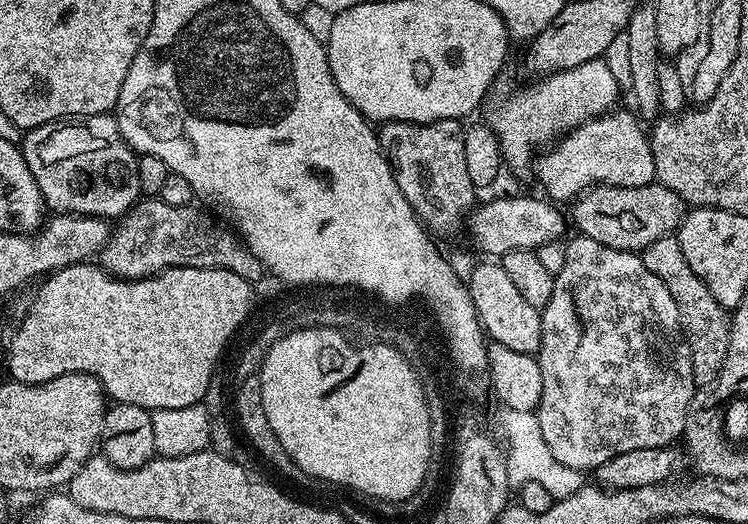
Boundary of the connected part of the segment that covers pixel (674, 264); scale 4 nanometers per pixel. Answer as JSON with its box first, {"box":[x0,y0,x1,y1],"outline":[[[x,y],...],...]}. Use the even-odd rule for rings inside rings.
{"box":[639,235,732,386],"outline":[[[679,235],[663,236],[656,242],[650,242],[650,246],[639,253],[639,258],[646,270],[650,270],[650,274],[658,274],[658,278],[662,278],[662,286],[670,290],[670,298],[674,298],[674,306],[678,306],[680,328],[690,346],[694,382],[698,386],[711,384],[718,378],[722,362],[726,362],[726,350],[730,350],[732,322],[729,309],[720,305],[718,298],[706,290],[706,282],[702,282],[702,278],[690,270],[690,262],[686,262],[686,257],[682,254]]]}

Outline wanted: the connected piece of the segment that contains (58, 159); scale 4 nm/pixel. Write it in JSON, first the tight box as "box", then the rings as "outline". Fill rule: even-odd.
{"box":[22,115,141,218],"outline":[[[115,115],[65,118],[53,120],[51,124],[43,124],[37,128],[29,128],[22,136],[22,151],[26,166],[30,166],[30,174],[34,174],[34,182],[38,182],[38,190],[44,196],[45,205],[53,213],[119,218],[141,199],[136,165],[138,156],[122,138]]]}

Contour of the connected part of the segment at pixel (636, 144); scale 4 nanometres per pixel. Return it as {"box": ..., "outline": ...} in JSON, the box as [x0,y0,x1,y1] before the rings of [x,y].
{"box":[534,111,656,202],"outline":[[[620,111],[606,112],[603,116],[596,116],[593,120],[579,124],[577,128],[561,135],[543,153],[544,157],[539,157],[534,172],[540,175],[540,184],[545,192],[543,195],[549,201],[572,202],[589,188],[597,186],[637,188],[656,180],[649,133],[640,129],[642,124],[635,111]]]}

